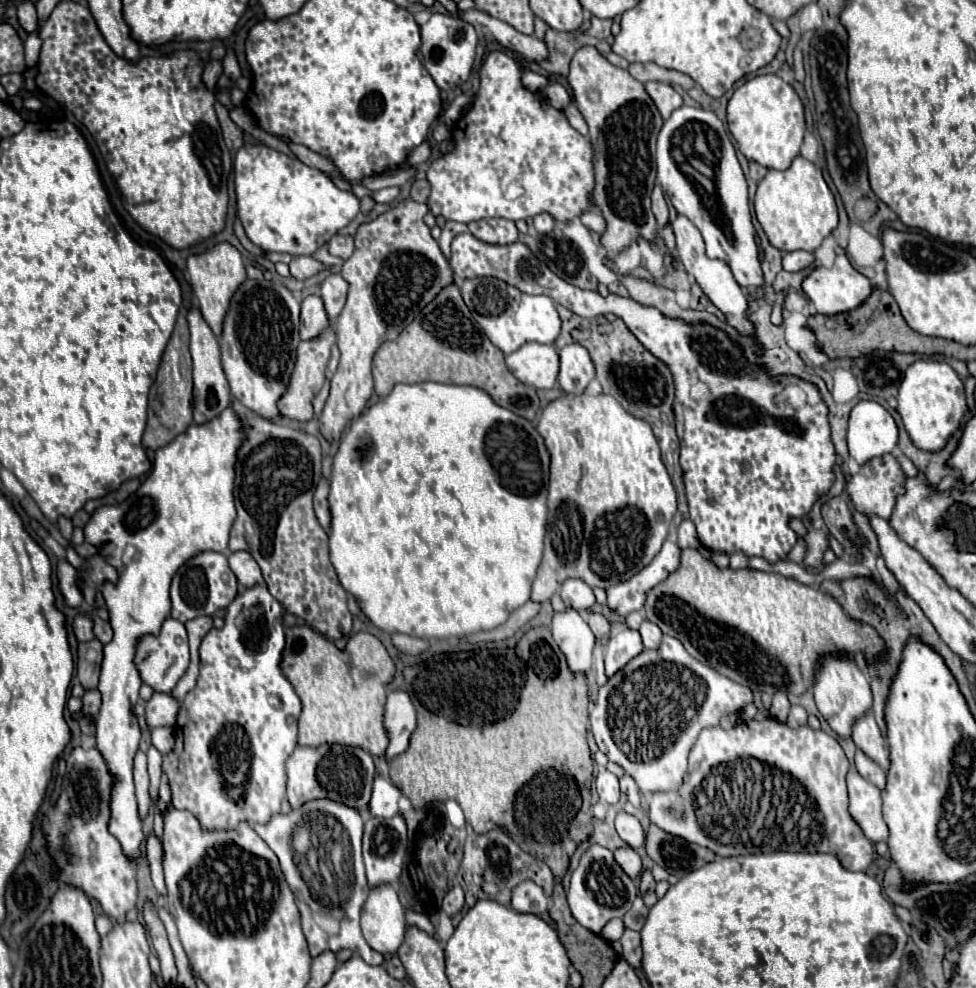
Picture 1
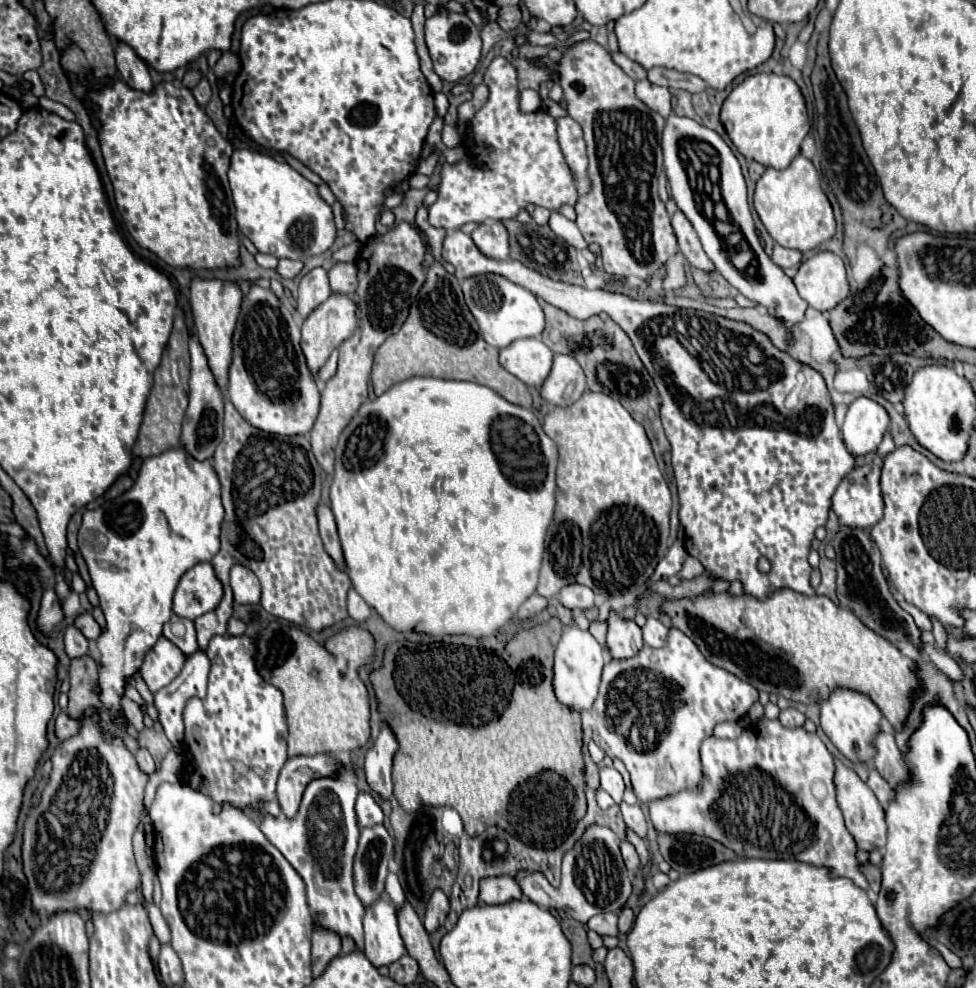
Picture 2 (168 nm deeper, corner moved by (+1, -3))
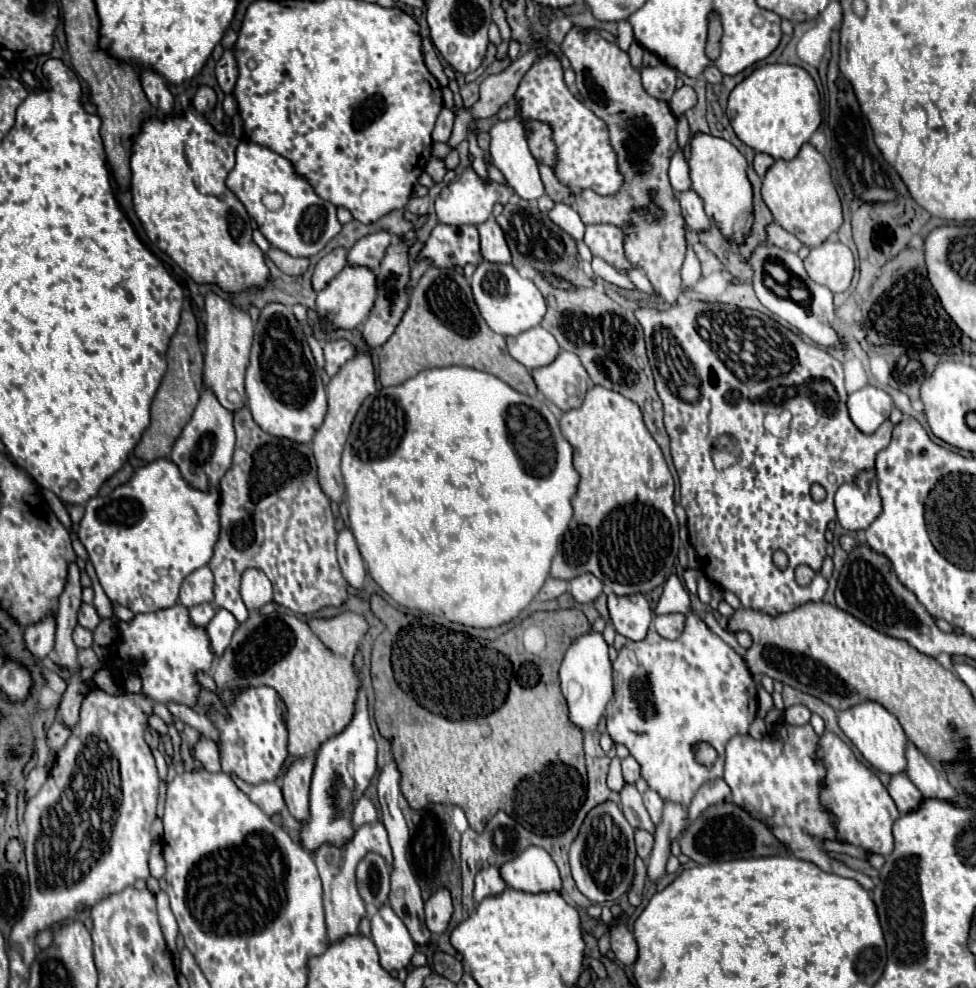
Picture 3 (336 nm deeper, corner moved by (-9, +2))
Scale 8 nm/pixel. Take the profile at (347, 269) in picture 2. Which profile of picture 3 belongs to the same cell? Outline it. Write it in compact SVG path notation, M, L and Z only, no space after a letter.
M388 230L372 232L372 234L360 238L352 246L352 250L348 252L348 264L360 264L360 266L368 266L368 268L376 270L390 244L392 244L392 234Z

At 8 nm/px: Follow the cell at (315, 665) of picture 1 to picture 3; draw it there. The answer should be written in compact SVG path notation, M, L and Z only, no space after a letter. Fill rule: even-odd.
M284 610L274 614L252 612L248 620L236 628L238 632L234 642L214 664L212 678L216 682L220 702L230 706L234 704L238 692L252 686L262 684L274 688L286 704L288 752L298 758L312 756L320 742L340 734L352 718L352 704L356 700L360 680L356 680L350 658L362 642L360 636L364 636L368 630L364 620L364 632L360 632L360 620L364 618L354 612L342 612L332 618L312 618L306 624ZM316 636L322 640L322 644L316 640ZM336 654L348 654L350 658Z

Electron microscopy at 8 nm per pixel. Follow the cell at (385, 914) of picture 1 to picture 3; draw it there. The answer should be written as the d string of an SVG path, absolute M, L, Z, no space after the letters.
M382 906L372 914L372 940L380 954L380 966L388 972L402 970L410 964L416 944L410 938L404 922L390 906Z

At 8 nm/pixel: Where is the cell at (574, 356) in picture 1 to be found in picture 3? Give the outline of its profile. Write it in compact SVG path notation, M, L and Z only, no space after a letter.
M560 350L552 364L532 370L532 378L544 398L562 412L582 406L588 390L588 372L574 352Z

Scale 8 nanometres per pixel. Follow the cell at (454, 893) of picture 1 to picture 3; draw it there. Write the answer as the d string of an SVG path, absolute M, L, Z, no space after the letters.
M438 890L428 898L424 904L424 914L426 914L426 926L432 934L440 934L446 930L448 920L452 916L452 898L448 890Z

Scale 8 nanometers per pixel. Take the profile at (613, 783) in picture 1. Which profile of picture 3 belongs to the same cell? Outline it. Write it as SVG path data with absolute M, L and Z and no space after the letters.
M628 756L622 760L622 772L624 772L624 780L634 784L640 778L640 764L632 756Z

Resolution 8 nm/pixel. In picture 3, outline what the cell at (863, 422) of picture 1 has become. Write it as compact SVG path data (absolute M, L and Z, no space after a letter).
M864 386L848 396L846 406L856 428L864 434L872 434L884 420L888 420L892 398L876 386Z

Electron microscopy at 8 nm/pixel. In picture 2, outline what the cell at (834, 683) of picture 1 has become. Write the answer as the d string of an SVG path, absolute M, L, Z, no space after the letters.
M836 687L828 699L820 701L820 725L846 759L854 763L870 763L870 757L874 757L874 749L870 749L870 737L874 737L874 733L878 733L880 729L880 709L868 695L846 687Z

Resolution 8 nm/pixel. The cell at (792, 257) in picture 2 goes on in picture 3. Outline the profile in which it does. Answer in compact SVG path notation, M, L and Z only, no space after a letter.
M772 222L772 224L766 226L766 246L778 246L782 250L798 252L802 244L800 244L800 240L796 236L792 236L784 228L780 228L780 224Z

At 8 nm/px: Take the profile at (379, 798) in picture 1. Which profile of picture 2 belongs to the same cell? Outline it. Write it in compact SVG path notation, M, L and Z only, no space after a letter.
M360 793L356 801L356 815L360 827L370 827L370 825L380 825L384 821L384 811L376 803L376 799L370 793Z

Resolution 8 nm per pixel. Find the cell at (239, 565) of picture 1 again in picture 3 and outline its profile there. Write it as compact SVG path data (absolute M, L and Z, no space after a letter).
M248 568L242 574L240 596L242 596L242 600L250 612L260 610L264 604L272 602L272 584L270 584L268 576L262 570Z

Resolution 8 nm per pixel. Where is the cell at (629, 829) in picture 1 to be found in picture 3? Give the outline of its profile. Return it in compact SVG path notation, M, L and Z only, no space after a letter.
M648 788L644 792L644 806L646 806L652 822L654 824L660 824L660 820L662 820L662 808L664 808L664 800L660 798L660 794Z

